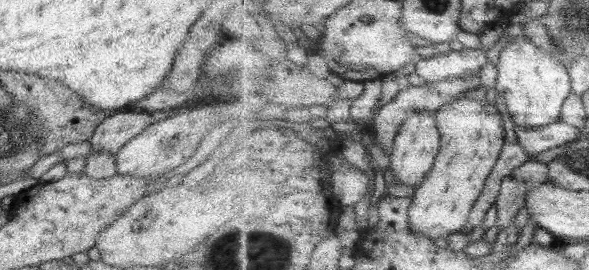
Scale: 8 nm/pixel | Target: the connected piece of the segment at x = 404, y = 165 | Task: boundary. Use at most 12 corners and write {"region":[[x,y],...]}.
{"region":[[410,116],[395,141],[394,175],[418,189],[443,146],[438,117]]}

